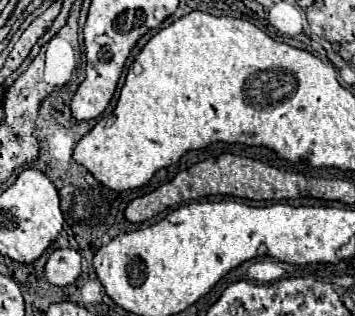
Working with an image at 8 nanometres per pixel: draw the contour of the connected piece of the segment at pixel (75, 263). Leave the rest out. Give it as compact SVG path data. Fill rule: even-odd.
M55 249L51 251L47 265L45 265L45 275L51 285L69 285L75 283L75 279L81 273L81 257L75 249Z

